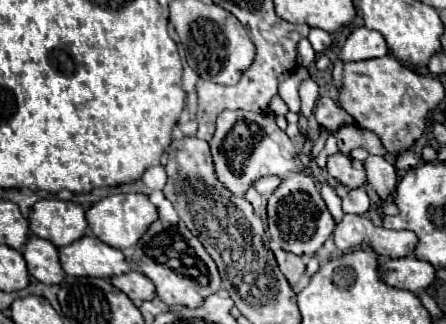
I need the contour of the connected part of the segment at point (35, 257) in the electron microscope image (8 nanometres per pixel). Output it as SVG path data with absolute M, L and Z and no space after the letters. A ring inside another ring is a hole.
M32 235L28 239L28 243L22 249L22 255L28 263L28 271L34 279L42 281L42 283L62 283L66 273L60 265L60 257L58 257L58 247L52 245L52 241L42 239Z

